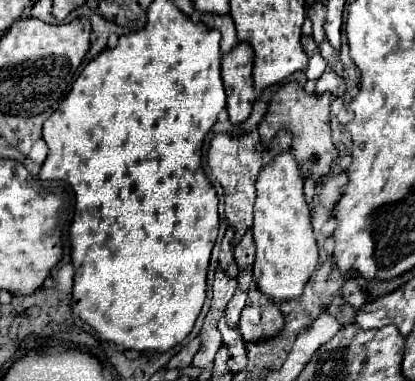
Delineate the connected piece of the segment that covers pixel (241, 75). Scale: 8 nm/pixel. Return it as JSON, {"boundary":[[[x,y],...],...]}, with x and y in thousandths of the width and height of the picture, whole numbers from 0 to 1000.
{"boundary":[[[595,113],[566,118],[566,129],[533,155],[533,202],[547,239],[547,291],[561,328],[581,328],[614,270],[610,234],[610,129]]]}

